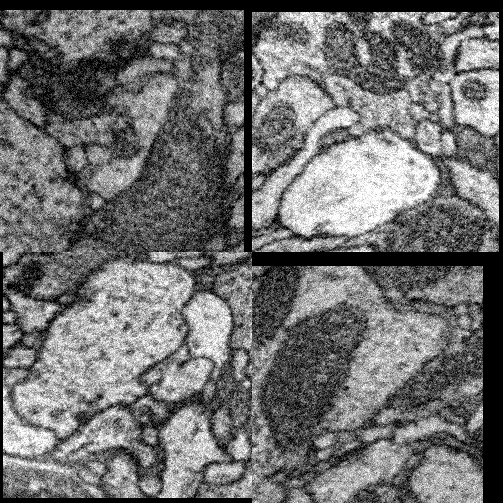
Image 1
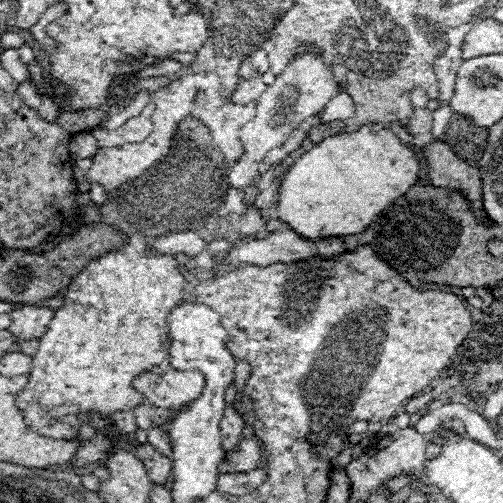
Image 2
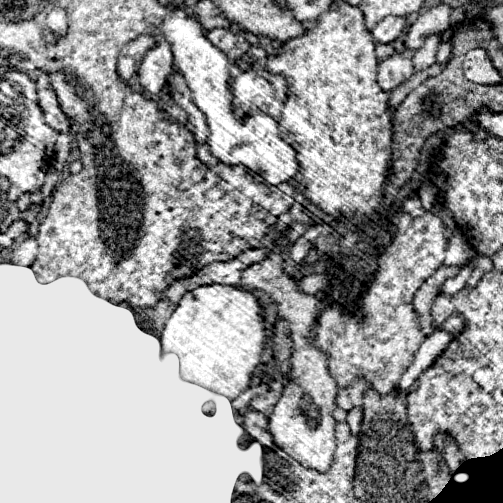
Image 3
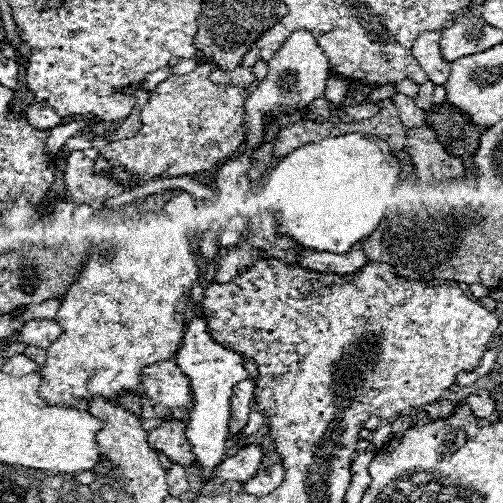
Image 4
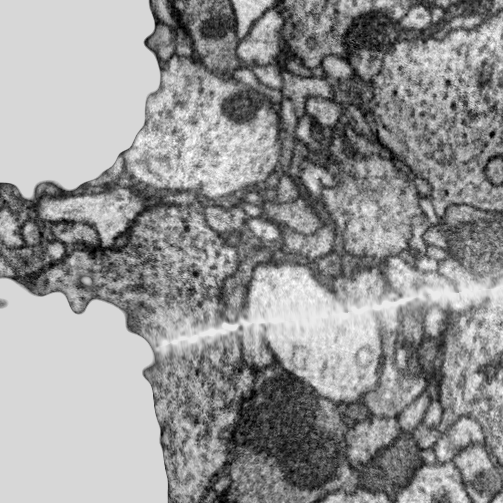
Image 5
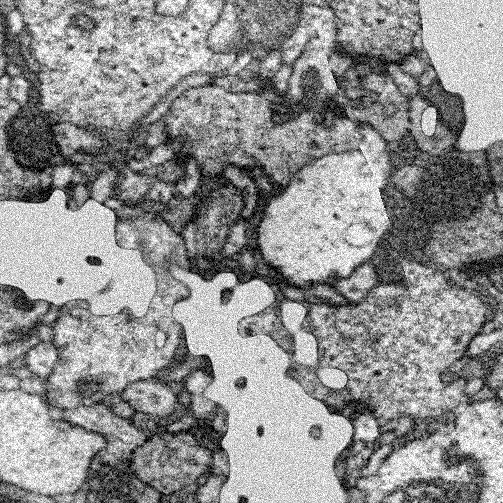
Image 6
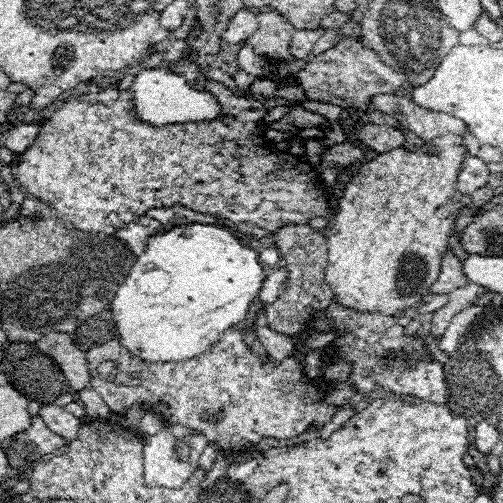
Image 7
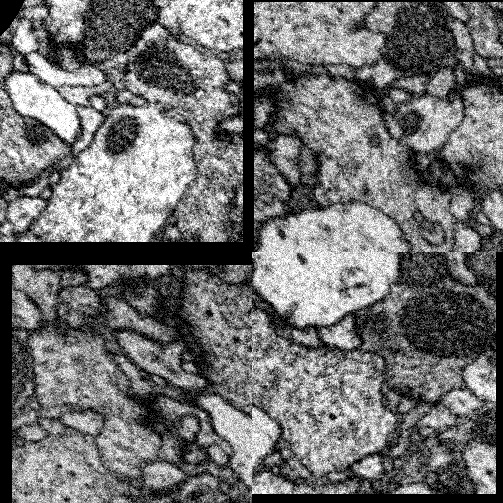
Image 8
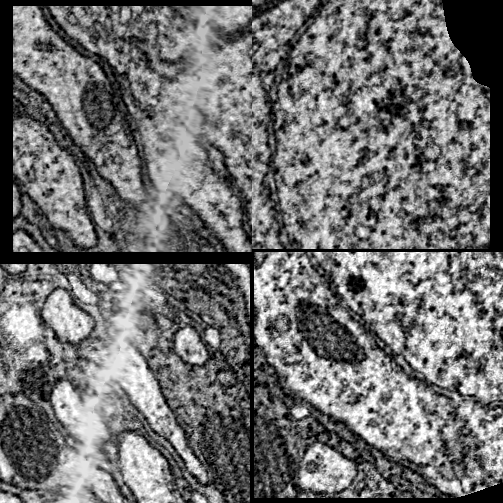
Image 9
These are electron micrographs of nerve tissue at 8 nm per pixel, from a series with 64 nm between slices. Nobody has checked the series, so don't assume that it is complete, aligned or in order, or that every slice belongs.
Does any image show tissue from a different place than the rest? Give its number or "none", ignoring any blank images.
9

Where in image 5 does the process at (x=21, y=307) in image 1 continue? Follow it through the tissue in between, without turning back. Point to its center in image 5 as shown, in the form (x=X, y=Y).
(x=162, y=42)

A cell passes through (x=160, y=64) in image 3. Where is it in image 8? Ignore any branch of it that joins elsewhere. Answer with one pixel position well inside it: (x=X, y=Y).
(x=90, y=423)

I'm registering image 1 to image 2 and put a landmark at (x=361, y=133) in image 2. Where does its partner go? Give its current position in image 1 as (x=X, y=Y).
(x=367, y=141)

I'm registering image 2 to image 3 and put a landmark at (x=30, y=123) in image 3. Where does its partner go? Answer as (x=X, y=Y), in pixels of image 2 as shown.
(x=371, y=484)

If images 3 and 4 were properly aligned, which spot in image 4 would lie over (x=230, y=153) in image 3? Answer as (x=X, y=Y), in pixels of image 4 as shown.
(x=232, y=358)

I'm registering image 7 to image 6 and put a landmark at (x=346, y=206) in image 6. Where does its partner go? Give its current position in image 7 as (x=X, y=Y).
(x=167, y=308)

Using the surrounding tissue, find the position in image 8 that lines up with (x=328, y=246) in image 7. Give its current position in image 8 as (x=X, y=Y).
(x=176, y=200)

